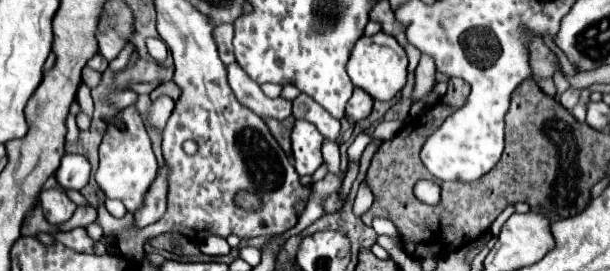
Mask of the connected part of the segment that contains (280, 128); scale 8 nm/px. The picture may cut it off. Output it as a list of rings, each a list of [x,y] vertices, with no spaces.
[[[288,117],[284,121],[276,121],[276,119],[264,119],[266,125],[270,127],[270,133],[274,135],[274,139],[280,143],[280,147],[286,151],[286,155],[290,155],[290,131],[294,125],[294,117]]]

